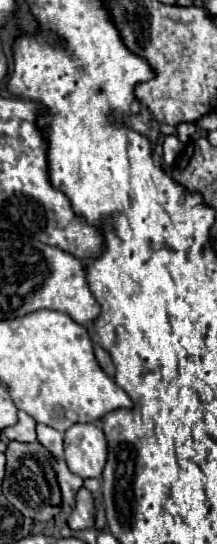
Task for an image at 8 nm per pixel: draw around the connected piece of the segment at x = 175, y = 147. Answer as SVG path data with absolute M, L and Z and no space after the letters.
M168 134L166 136L166 140L164 140L164 162L168 164L168 166L172 166L174 162L176 162L176 158L178 158L178 154L182 152L182 142L178 144L178 138L174 136L174 134Z

